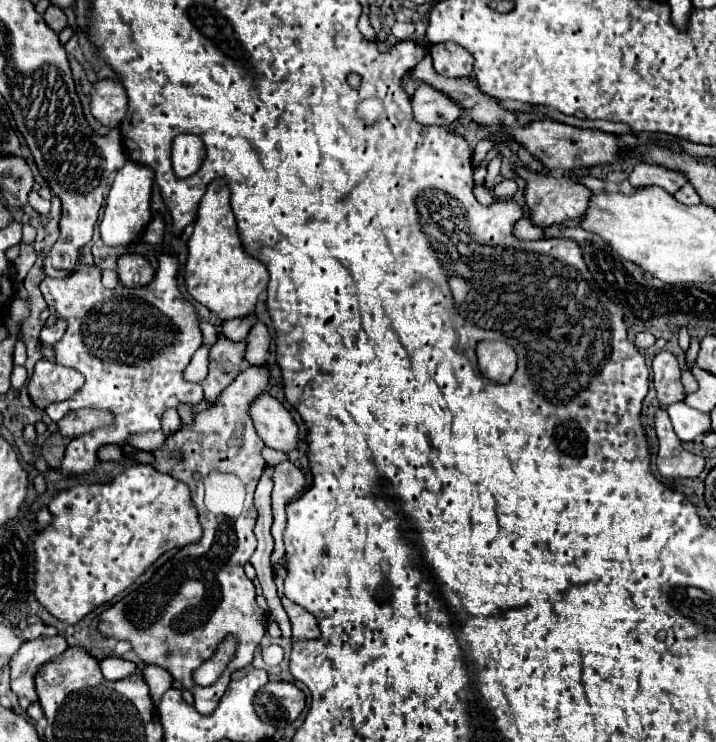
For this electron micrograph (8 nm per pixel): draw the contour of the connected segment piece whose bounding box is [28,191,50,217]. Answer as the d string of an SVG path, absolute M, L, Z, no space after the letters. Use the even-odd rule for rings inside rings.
M32 191L30 193L30 197L28 197L28 203L42 215L42 217L48 217L50 215L50 201L44 201L36 191Z

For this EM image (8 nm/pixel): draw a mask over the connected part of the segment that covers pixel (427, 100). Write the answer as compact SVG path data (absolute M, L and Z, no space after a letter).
M420 83L410 103L416 121L422 125L450 125L462 115L462 109L454 101L426 83Z

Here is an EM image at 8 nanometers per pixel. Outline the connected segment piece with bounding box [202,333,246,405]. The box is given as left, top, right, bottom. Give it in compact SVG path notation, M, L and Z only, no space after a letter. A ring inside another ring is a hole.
M222 333L218 335L216 345L210 351L210 373L202 381L204 387L204 399L214 405L214 401L220 397L222 389L230 385L240 373L240 365L244 361L246 353L246 341L230 341Z

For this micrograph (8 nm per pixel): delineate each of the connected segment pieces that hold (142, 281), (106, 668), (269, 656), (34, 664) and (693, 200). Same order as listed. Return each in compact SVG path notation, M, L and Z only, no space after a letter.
M124 253L118 259L118 277L124 285L128 287L142 287L148 285L152 275L154 275L154 267L150 265L148 259L144 259L138 253Z
M116 655L106 657L100 663L100 669L102 669L104 677L110 679L110 681L120 681L122 677L130 677L130 675L136 673L136 665L132 661L122 659L122 657L116 657Z
M272 643L272 645L268 645L268 647L262 649L262 657L264 657L266 665L276 667L276 665L280 665L282 659L284 659L284 649L282 649L278 643Z
M38 637L32 641L26 641L12 657L10 669L12 669L12 691L18 697L26 697L28 701L38 701L36 693L36 671L52 657L64 653L68 647L64 637Z
M686 183L682 189L678 189L678 191L674 193L674 197L676 197L680 203L684 203L684 205L698 205L698 203L700 203L698 193L696 193L694 187L688 185L688 183Z

